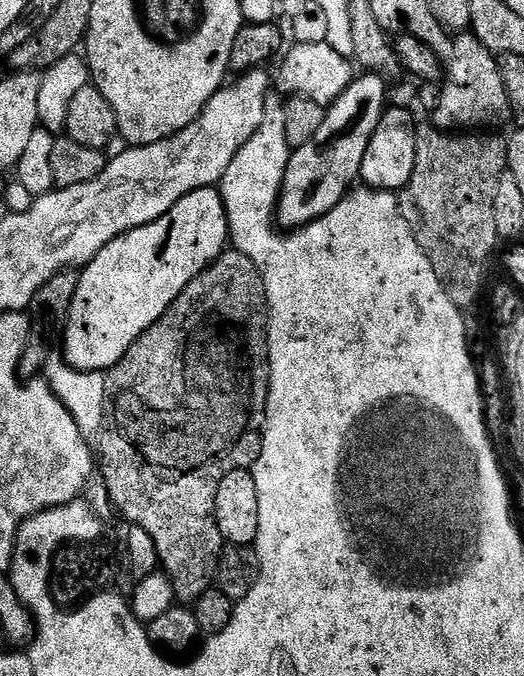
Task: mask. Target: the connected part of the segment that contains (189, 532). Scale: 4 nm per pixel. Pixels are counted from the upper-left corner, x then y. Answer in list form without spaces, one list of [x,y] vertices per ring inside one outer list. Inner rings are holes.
[[[226,250],[213,264],[210,264],[206,270],[202,270],[198,273],[194,279],[187,284],[182,290],[182,294],[178,294],[178,298],[162,314],[162,318],[158,318],[158,322],[154,322],[150,325],[150,327],[136,339],[134,346],[130,346],[130,350],[126,350],[124,357],[120,359],[114,367],[108,369],[106,375],[103,377],[102,397],[104,396],[104,416],[108,421],[105,422],[104,433],[100,436],[100,452],[98,448],[98,476],[101,476],[101,478],[104,479],[104,488],[108,491],[108,496],[112,499],[113,506],[120,511],[121,518],[129,520],[127,523],[133,528],[146,530],[146,534],[150,534],[150,538],[154,540],[154,546],[158,548],[158,558],[160,559],[159,567],[162,569],[164,575],[172,581],[175,599],[180,602],[195,602],[203,592],[209,591],[210,585],[213,583],[214,573],[216,571],[216,557],[220,555],[226,544],[221,538],[220,532],[216,529],[216,525],[212,519],[214,494],[218,490],[222,478],[226,478],[226,474],[230,474],[231,472],[251,469],[258,455],[257,449],[254,447],[254,436],[252,440],[251,434],[248,433],[248,423],[252,420],[252,356],[248,353],[248,343],[251,342],[252,335],[256,332],[256,319],[258,319],[259,316],[261,319],[262,309],[265,307],[265,304],[264,285],[260,283],[260,274],[256,271],[256,267],[252,265],[252,260],[246,258],[241,252]]]

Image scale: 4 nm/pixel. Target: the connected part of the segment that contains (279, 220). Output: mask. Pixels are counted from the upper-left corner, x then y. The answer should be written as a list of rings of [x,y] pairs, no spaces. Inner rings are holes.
[[[380,74],[357,75],[352,85],[343,89],[335,102],[327,105],[325,112],[328,113],[317,126],[316,133],[297,152],[295,149],[289,155],[274,213],[275,223],[281,229],[304,228],[322,218],[344,199],[353,187],[351,184],[357,183],[368,142],[383,121],[380,119],[384,116],[384,103],[388,104],[390,100],[390,90],[388,94],[384,80],[385,77]]]

